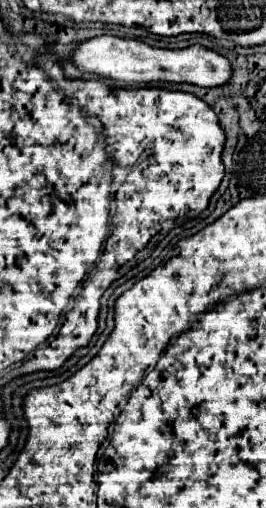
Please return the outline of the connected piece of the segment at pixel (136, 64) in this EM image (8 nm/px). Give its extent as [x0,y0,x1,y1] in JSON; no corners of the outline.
[70,35,232,87]

